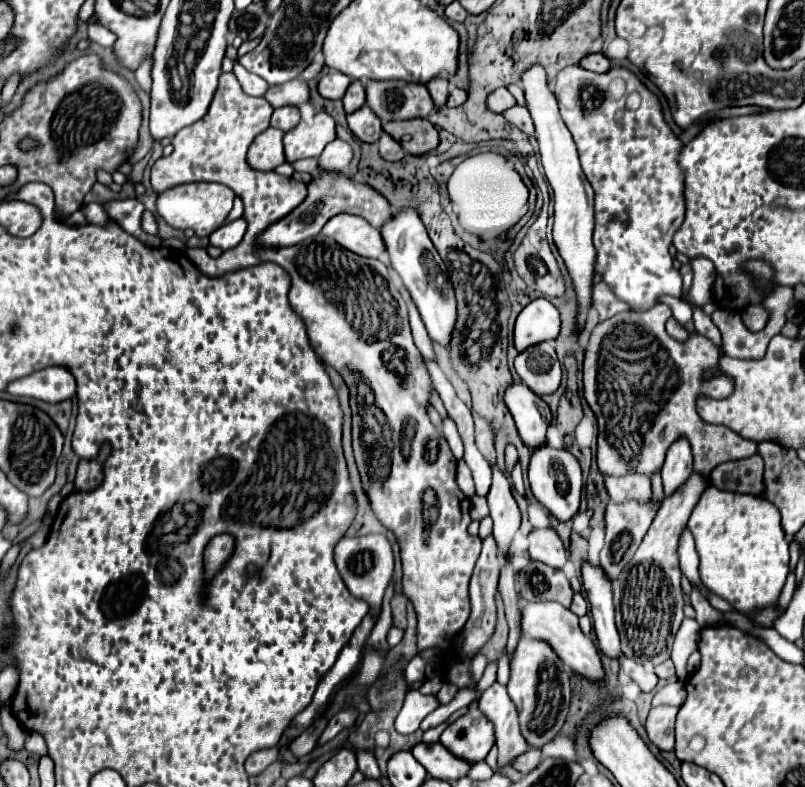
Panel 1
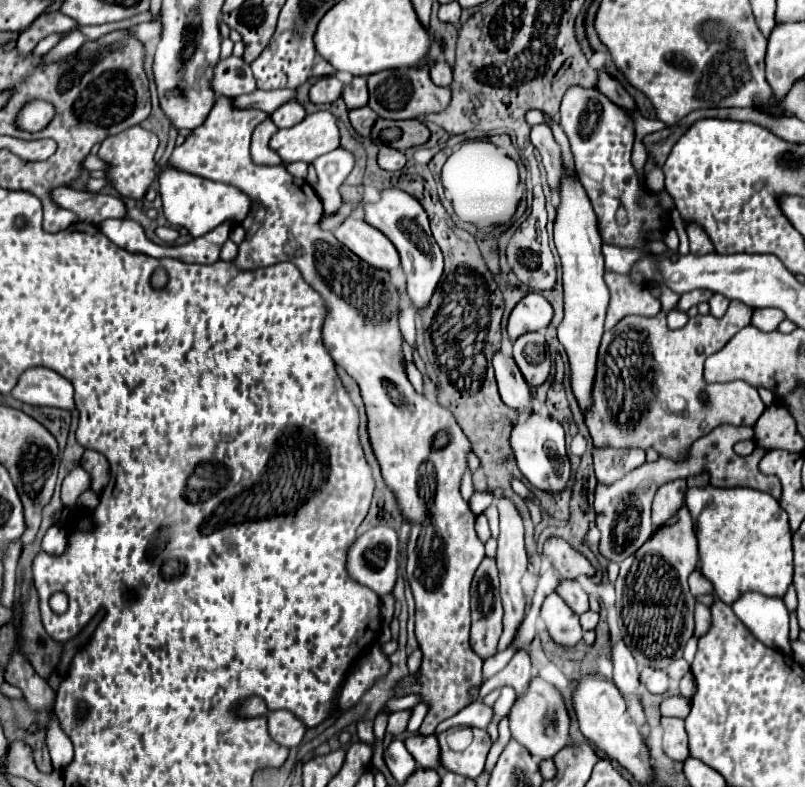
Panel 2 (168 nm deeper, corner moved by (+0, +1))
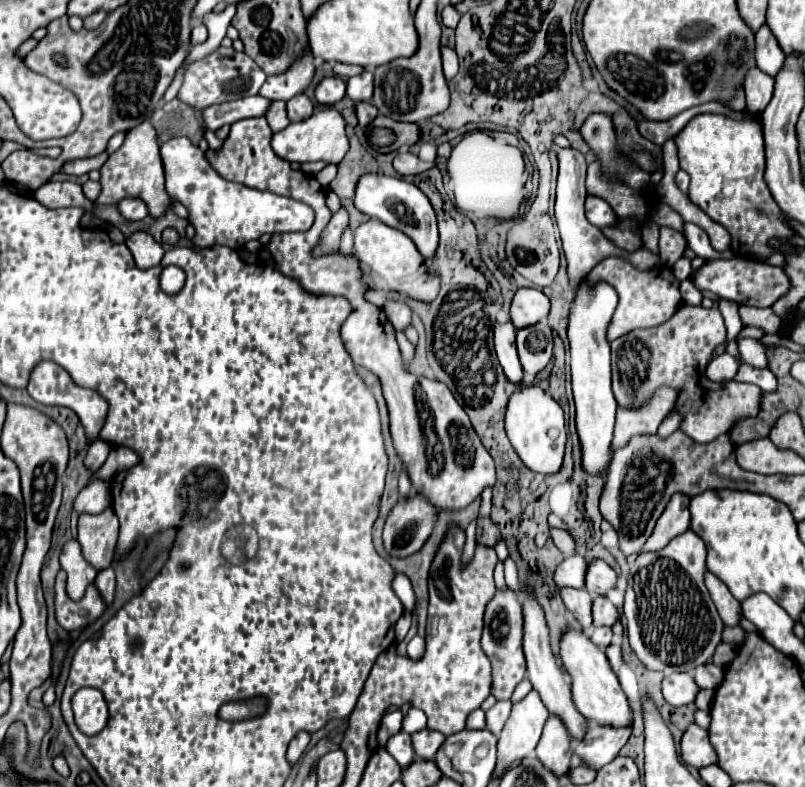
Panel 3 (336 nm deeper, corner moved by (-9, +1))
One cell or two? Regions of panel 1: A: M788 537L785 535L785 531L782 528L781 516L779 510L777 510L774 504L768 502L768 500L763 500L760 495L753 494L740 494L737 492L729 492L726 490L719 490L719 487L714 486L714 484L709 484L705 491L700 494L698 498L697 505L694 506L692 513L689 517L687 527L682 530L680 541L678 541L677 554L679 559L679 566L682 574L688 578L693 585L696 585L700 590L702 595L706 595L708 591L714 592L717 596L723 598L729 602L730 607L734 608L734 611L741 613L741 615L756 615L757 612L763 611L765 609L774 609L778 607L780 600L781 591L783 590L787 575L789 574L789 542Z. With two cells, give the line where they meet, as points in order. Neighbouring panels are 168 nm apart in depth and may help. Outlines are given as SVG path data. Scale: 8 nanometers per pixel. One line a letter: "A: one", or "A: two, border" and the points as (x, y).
A: two, border (688, 526), (698, 557), (697, 571), (700, 582), (707, 591)

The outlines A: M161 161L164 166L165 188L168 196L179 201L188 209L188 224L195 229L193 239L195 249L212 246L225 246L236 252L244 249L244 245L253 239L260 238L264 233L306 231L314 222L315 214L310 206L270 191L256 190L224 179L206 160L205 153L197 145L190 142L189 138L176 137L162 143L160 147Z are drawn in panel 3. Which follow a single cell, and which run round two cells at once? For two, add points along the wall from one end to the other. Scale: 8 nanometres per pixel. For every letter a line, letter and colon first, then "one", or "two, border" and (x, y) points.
A: one

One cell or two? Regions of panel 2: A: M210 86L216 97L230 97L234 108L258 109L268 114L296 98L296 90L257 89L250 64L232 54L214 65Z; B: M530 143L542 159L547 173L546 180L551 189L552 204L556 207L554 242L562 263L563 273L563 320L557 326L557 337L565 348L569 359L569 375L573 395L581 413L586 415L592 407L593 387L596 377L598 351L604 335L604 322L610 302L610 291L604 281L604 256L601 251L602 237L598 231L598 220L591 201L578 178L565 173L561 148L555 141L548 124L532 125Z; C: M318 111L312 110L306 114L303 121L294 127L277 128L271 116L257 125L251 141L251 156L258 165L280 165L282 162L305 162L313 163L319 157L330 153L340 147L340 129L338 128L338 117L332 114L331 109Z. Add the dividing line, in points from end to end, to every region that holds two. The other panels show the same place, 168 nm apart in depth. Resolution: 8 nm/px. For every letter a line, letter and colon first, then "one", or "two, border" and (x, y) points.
A: two, border (257, 89), (237, 96), (231, 101)
B: two, border (565, 173), (560, 180), (557, 192), (559, 196), (557, 207)
C: two, border (278, 128), (270, 137), (268, 145), (277, 153), (282, 161)

